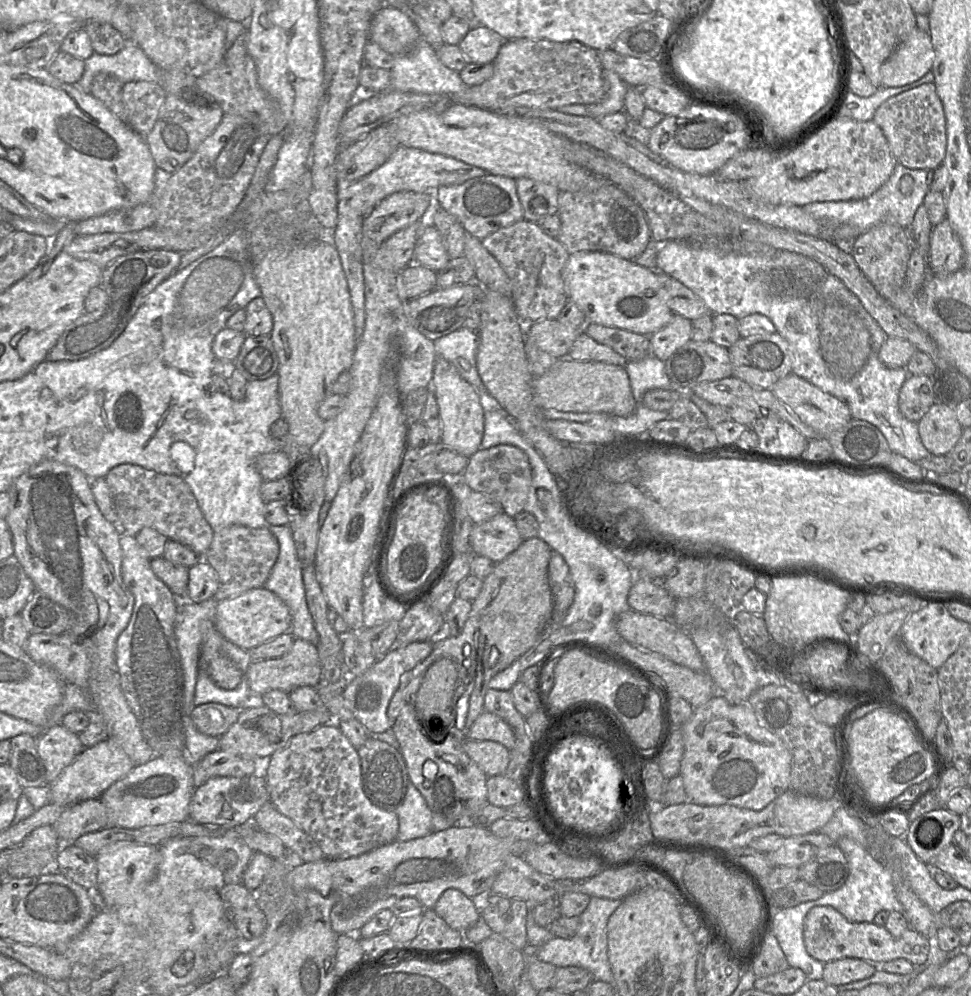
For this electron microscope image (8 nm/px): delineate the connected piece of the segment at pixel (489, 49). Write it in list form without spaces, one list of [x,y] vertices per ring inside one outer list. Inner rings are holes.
[[[477,24],[471,26],[458,44],[468,63],[493,63],[504,39],[495,31]]]

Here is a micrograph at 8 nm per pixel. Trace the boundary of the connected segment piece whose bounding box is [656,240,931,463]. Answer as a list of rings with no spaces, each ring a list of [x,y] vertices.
[[[676,240],[666,241],[665,243],[658,245],[656,260],[657,268],[681,282],[684,286],[700,297],[706,304],[711,315],[729,314],[739,319],[753,313],[758,313],[768,317],[774,324],[776,332],[779,333],[789,344],[789,348],[793,355],[792,373],[807,380],[822,391],[845,402],[851,412],[852,418],[867,421],[871,425],[875,426],[884,436],[890,450],[893,453],[897,453],[915,463],[928,455],[931,455],[931,453],[928,452],[921,443],[918,433],[918,424],[905,418],[899,410],[899,392],[903,383],[909,376],[906,369],[903,367],[888,368],[879,360],[879,350],[888,338],[887,334],[863,307],[856,295],[852,293],[839,278],[826,271],[820,263],[810,257],[786,250],[764,252],[764,255],[748,255],[737,252],[720,252],[720,250],[714,250],[707,246],[700,246],[700,244],[690,244]]]

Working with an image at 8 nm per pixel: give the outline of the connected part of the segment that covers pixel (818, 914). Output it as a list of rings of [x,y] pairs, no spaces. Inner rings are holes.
[[[829,906],[811,908],[803,921],[803,944],[809,956],[825,964],[831,961],[856,958],[874,965],[895,959],[905,959],[914,967],[924,965],[934,942],[908,928],[899,937],[893,937],[884,926],[873,923],[852,923]]]

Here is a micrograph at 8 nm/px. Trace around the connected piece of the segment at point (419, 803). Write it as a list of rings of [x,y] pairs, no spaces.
[[[408,782],[402,803],[395,813],[398,818],[398,833],[395,841],[409,841],[424,837],[431,832],[433,813],[411,782]]]

